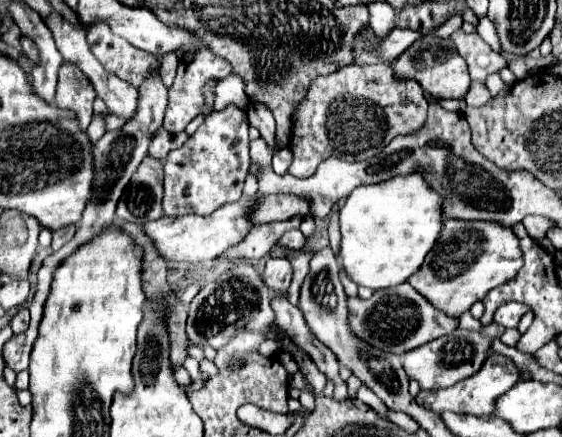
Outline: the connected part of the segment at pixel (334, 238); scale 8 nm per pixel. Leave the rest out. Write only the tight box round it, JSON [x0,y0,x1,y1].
[328,213,340,255]

